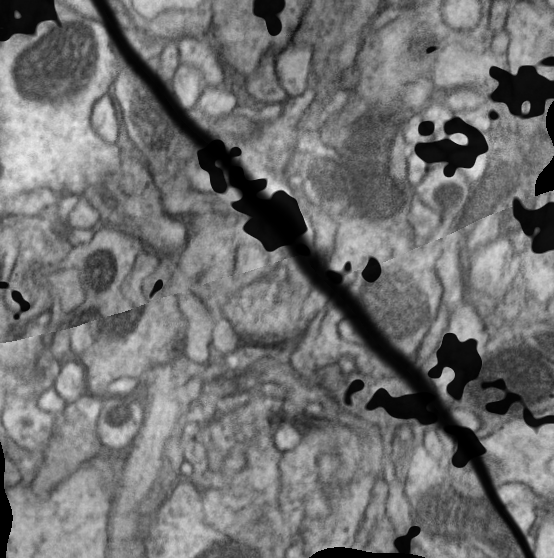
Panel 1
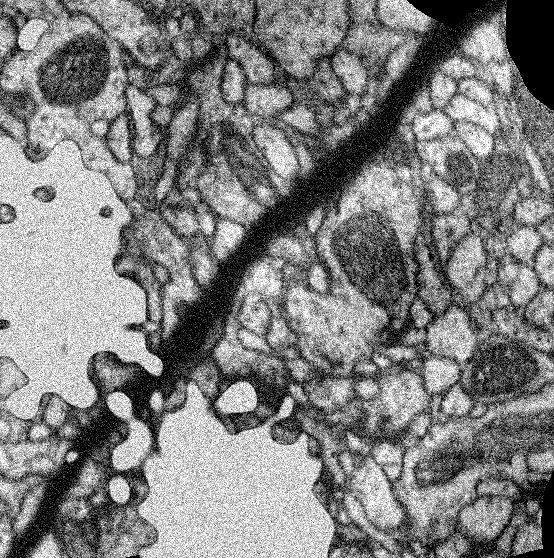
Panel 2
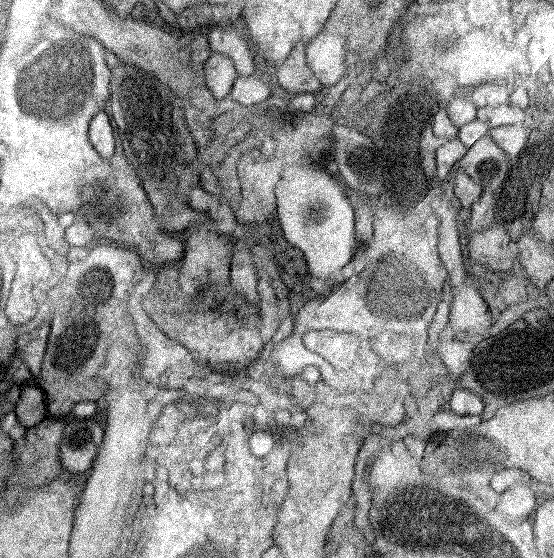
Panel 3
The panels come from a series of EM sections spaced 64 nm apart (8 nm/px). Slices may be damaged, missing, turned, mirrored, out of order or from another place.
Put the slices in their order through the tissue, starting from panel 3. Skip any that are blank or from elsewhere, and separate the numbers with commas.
3, 1, 2

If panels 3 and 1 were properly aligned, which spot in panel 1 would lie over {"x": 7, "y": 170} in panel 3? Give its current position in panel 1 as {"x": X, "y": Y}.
{"x": 9, "y": 155}

